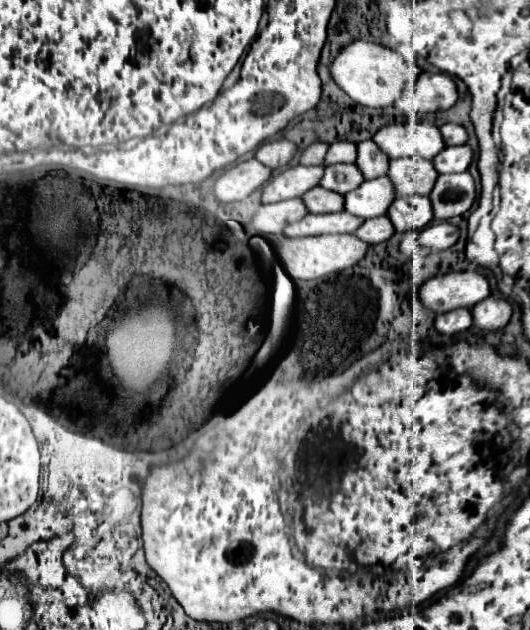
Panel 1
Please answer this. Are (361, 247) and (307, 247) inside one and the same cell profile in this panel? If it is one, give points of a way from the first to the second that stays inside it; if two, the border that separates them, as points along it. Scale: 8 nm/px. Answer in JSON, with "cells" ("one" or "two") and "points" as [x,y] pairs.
{"cells":"one","points":[[334,250]]}

